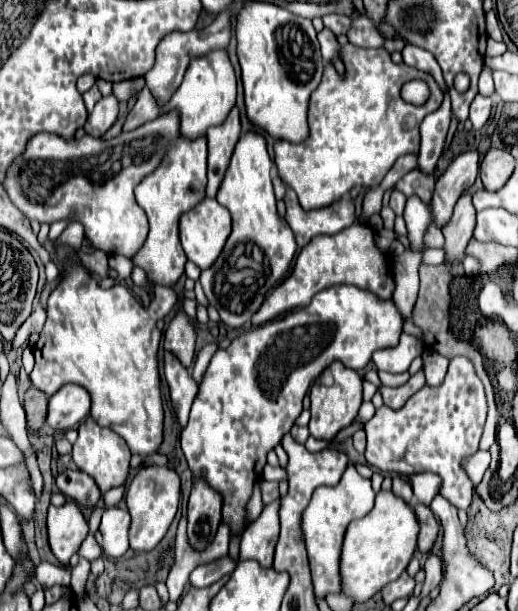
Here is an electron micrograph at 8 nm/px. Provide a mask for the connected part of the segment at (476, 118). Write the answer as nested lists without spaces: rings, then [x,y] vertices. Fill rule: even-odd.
[[[477,94],[477,98],[471,104],[471,112],[469,112],[469,120],[473,122],[475,130],[481,130],[485,126],[485,122],[491,116],[491,108],[493,108],[493,100]]]

